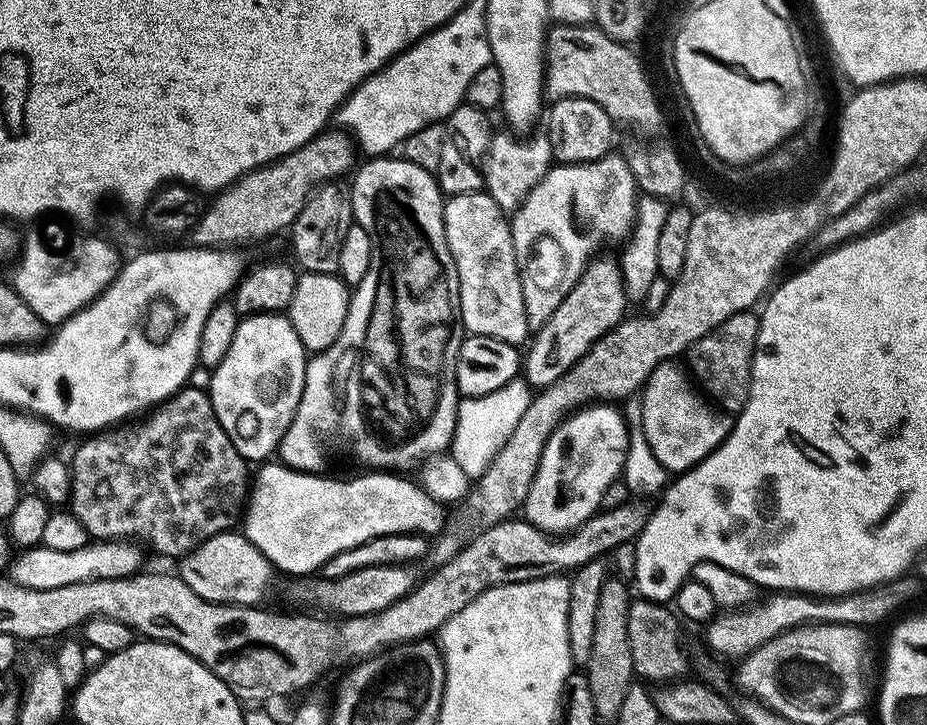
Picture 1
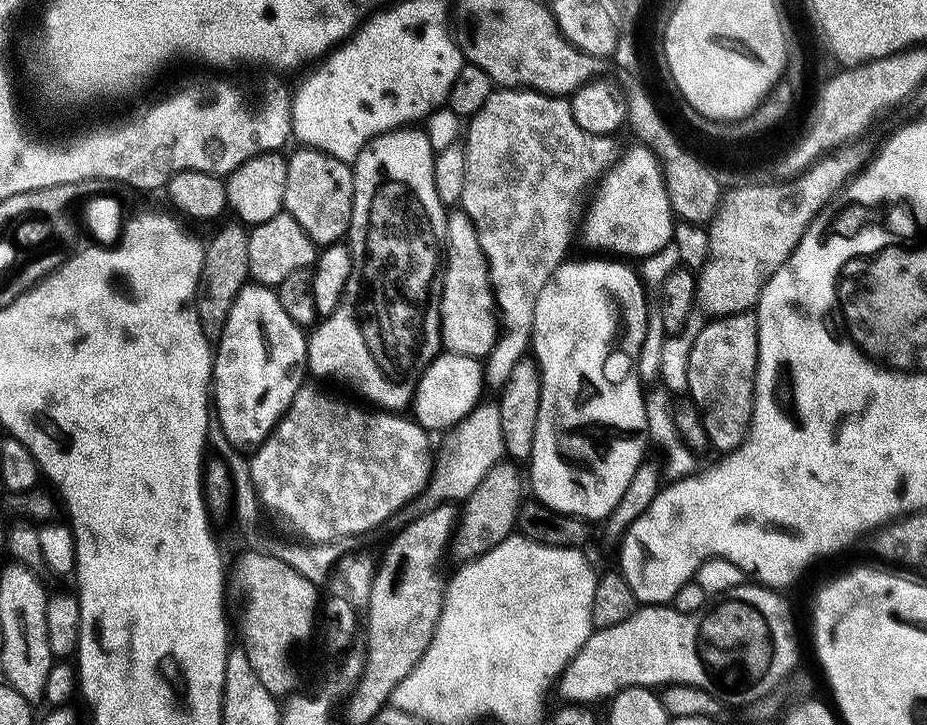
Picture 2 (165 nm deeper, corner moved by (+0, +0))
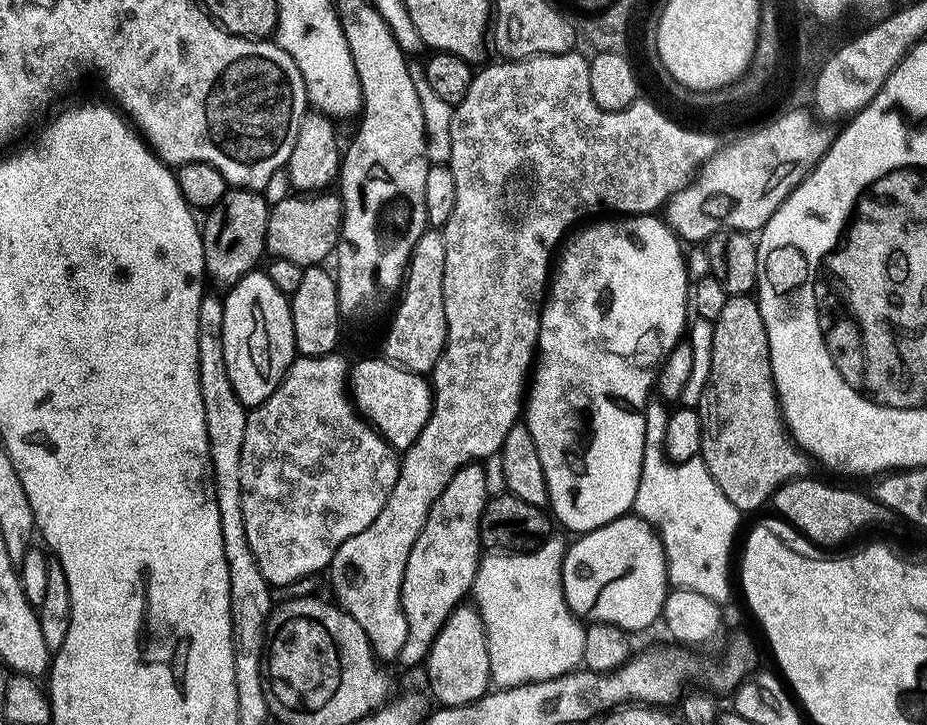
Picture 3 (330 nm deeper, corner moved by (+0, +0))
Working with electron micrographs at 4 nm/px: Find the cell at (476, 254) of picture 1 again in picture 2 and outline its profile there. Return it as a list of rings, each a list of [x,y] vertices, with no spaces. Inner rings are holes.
[[[463,210],[453,211],[448,217],[444,301],[440,307],[440,320],[442,322],[444,348],[454,354],[462,354],[479,361],[491,356],[492,351],[496,349],[496,341],[502,335],[502,320],[498,315],[496,290],[488,269],[488,260],[484,257],[484,251],[478,242],[476,227],[472,224],[472,219]]]

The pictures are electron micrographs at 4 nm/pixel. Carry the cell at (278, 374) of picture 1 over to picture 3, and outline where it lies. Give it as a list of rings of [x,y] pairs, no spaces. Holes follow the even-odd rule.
[[[257,270],[242,278],[235,288],[227,293],[224,300],[226,310],[226,366],[230,370],[230,382],[234,382],[234,390],[238,398],[249,410],[262,406],[280,388],[280,384],[288,376],[292,363],[298,359],[296,335],[292,321],[292,306],[289,297],[284,295],[274,282],[263,271]]]

